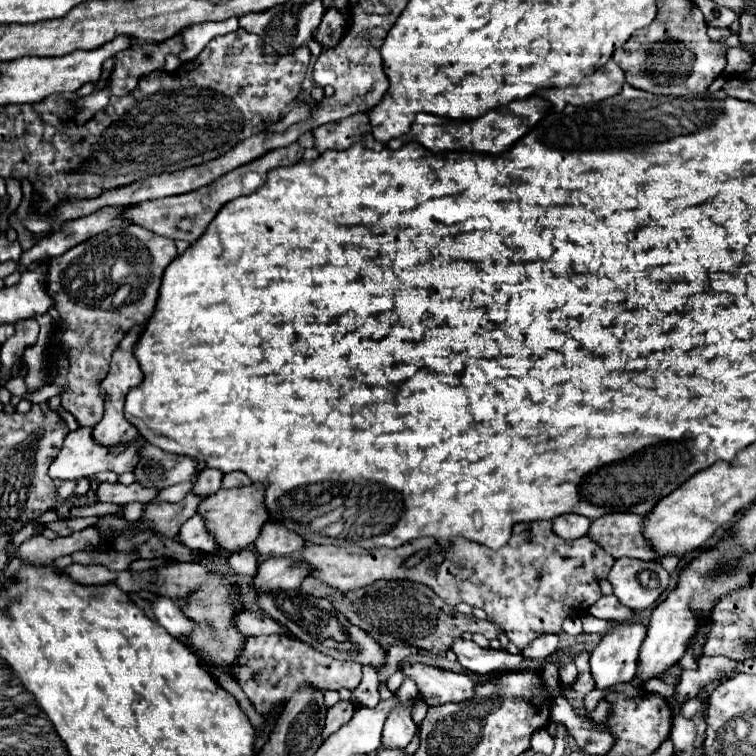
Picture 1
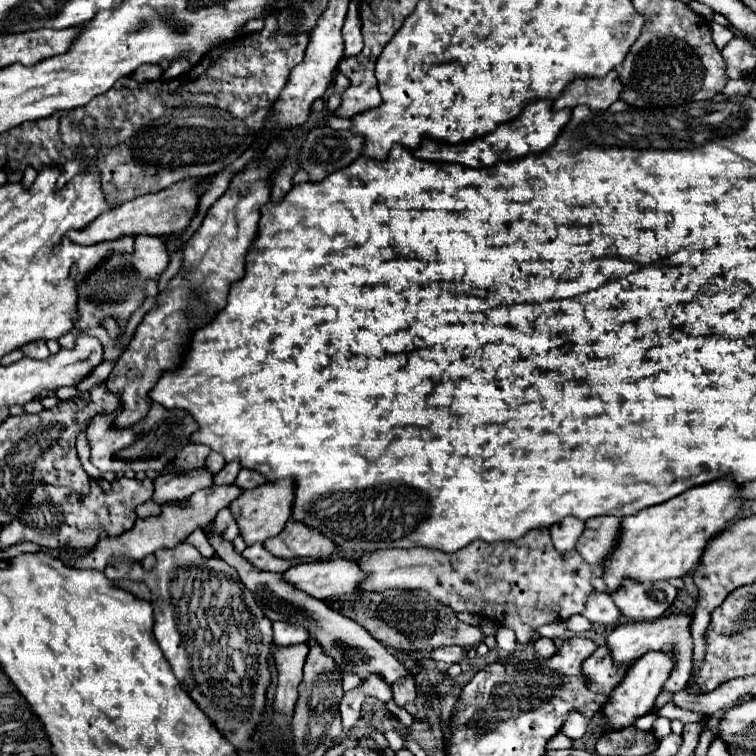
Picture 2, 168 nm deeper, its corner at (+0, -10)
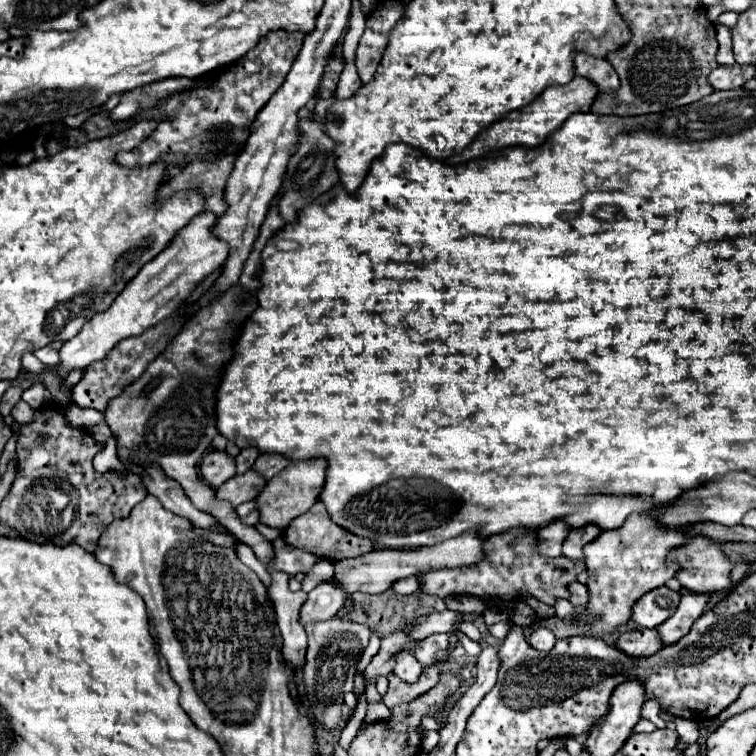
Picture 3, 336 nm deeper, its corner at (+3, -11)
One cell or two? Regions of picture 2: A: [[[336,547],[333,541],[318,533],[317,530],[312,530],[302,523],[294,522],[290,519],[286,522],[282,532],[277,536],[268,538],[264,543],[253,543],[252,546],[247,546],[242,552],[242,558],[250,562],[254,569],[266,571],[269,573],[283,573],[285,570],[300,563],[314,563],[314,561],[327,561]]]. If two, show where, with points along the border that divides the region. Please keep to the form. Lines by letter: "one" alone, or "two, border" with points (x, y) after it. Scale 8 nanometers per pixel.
A: two, border (264, 543), (263, 545), (271, 553), (286, 560), (293, 557), (312, 558), (314, 560)

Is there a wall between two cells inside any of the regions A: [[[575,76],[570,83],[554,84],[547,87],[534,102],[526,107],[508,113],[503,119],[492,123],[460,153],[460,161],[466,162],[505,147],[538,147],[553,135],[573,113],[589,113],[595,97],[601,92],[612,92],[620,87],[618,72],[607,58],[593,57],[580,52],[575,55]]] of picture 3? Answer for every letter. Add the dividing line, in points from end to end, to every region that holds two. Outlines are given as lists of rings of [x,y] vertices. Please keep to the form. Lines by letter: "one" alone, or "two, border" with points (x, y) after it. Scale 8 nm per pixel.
A: two, border (575, 76), (581, 75), (588, 78), (600, 92)

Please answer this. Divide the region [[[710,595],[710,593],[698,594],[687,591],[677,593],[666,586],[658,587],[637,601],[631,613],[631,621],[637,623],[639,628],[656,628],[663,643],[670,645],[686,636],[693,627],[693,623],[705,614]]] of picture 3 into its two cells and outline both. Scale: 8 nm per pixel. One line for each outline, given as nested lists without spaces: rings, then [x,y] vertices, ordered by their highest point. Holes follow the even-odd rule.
[[[666,586],[649,591],[634,605],[631,621],[645,629],[662,626],[678,609],[681,594]]]
[[[682,591],[678,609],[662,626],[656,627],[665,645],[676,643],[686,636],[698,618],[705,614],[710,601],[710,593],[698,594]]]

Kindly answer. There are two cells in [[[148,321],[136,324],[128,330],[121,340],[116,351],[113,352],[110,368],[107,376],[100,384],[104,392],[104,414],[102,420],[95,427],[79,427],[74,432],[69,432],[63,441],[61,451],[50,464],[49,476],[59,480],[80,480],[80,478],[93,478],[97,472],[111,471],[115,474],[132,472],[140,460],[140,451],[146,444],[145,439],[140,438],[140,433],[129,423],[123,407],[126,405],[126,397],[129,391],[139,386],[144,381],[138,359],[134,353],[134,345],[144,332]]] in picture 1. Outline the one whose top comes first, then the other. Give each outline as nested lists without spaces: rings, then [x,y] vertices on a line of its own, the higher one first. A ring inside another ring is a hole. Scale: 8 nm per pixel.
[[[148,321],[136,324],[128,330],[124,340],[121,340],[116,351],[113,352],[108,374],[100,384],[100,388],[104,392],[104,414],[102,420],[93,427],[93,438],[98,443],[104,444],[104,446],[130,444],[140,438],[138,430],[134,428],[133,424],[129,423],[129,420],[123,414],[123,407],[126,405],[127,393],[139,386],[141,381],[144,381],[143,371],[141,371],[139,361],[134,353],[134,345],[139,340],[140,334],[144,332],[147,323]]]
[[[79,427],[74,432],[69,432],[63,441],[61,451],[50,464],[49,476],[59,480],[80,480],[80,478],[93,478],[97,472],[111,471],[115,474],[132,472],[140,460],[140,451],[147,441],[142,438],[132,441],[130,444],[115,444],[115,446],[104,446],[93,438],[93,427]]]

